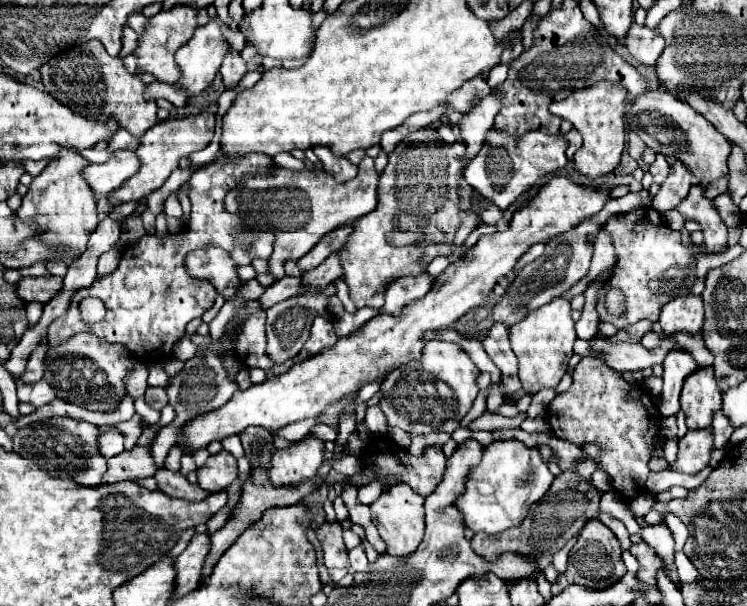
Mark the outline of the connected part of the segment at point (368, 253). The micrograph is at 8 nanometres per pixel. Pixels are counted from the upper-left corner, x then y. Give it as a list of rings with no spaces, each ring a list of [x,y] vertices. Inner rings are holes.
[[[397,145],[391,153],[391,163],[379,179],[379,203],[373,213],[361,217],[355,223],[345,247],[341,249],[341,263],[345,271],[345,283],[351,291],[351,299],[361,307],[381,309],[385,299],[385,289],[389,283],[403,275],[417,275],[425,271],[419,263],[423,249],[429,243],[453,243],[455,231],[459,229],[459,195],[457,181],[461,169],[465,167],[465,145]],[[395,221],[399,231],[419,231],[425,233],[421,245],[391,247],[387,243],[387,233],[395,231]]]

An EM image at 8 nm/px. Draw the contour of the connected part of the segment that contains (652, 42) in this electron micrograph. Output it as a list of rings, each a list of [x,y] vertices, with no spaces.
[[[633,23],[627,37],[625,37],[625,47],[629,49],[631,57],[641,63],[641,65],[655,65],[657,57],[665,49],[665,41],[657,37],[653,29],[647,29],[643,25]]]

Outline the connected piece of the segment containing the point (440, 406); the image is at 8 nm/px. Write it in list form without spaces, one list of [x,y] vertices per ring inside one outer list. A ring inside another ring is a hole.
[[[429,341],[423,349],[421,361],[415,363],[409,373],[397,369],[389,373],[381,387],[381,409],[387,417],[389,427],[401,427],[413,435],[427,433],[453,433],[459,429],[461,419],[469,413],[479,387],[477,387],[479,369],[471,357],[455,343]]]

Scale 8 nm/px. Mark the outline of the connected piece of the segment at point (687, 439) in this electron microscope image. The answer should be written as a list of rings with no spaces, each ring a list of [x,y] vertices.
[[[707,429],[701,431],[689,431],[679,441],[679,455],[673,465],[669,465],[671,471],[695,475],[703,467],[707,467],[713,453],[713,435]]]

